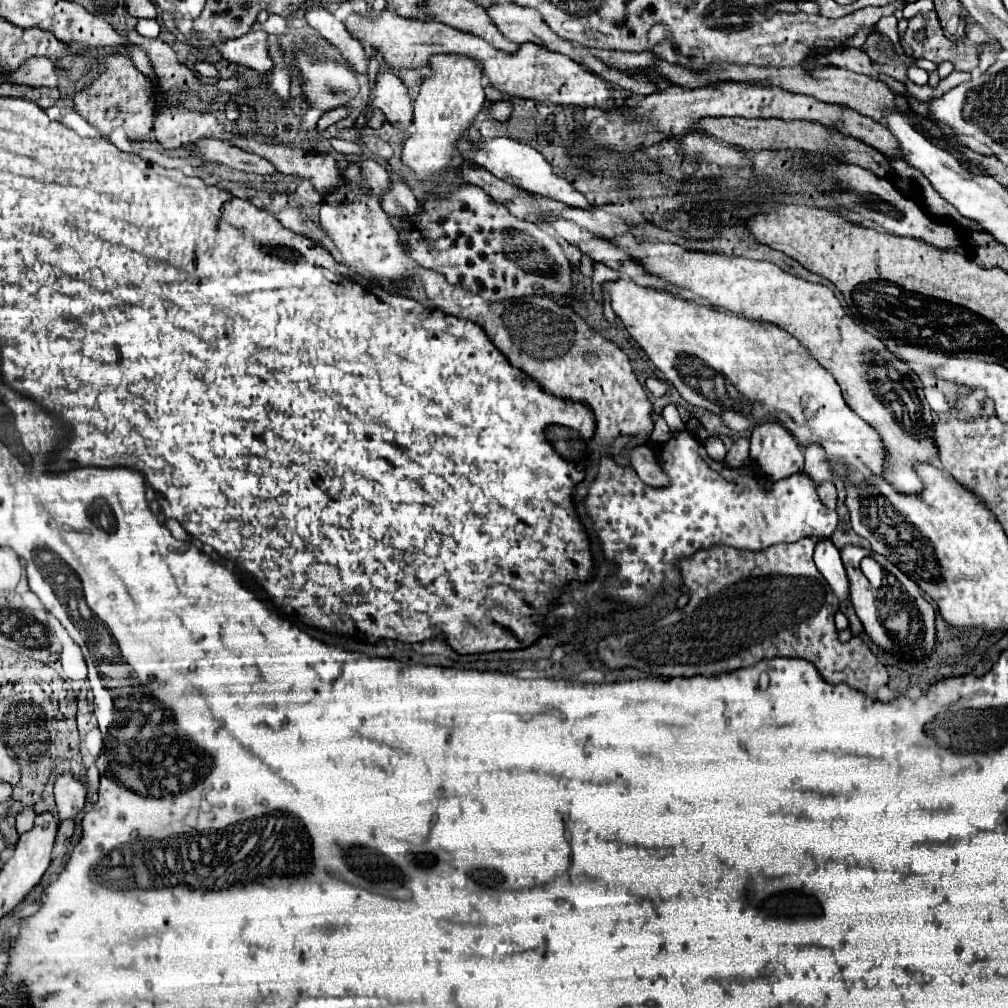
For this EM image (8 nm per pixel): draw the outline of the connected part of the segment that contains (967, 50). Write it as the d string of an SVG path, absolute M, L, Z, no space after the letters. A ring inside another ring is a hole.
M928 11L918 13L914 19L910 19L910 27L902 43L914 49L914 59L928 59L936 65L940 65L942 61L950 61L952 65L978 65L978 47L986 41L986 31L982 31L976 23L968 23L964 39L946 39L938 23L936 11ZM920 29L926 29L926 43L914 41L914 33Z

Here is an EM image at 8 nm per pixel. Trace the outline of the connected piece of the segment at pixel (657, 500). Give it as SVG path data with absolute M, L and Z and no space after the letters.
M680 431L674 437L660 445L658 457L662 469L672 479L672 485L654 489L644 485L632 469L616 465L610 457L604 457L600 463L600 475L590 485L590 493L586 499L586 509L594 521L594 529L598 539L602 541L602 549L608 561L618 563L618 573L608 579L606 591L618 599L632 605L644 605L652 599L654 591L662 587L662 583L682 585L680 571L676 569L678 557L690 557L700 549L708 549L712 545L730 545L736 549L760 551L776 543L794 543L802 537L830 537L838 525L836 511L830 511L822 505L816 493L816 483L804 475L796 473L782 481L776 481L770 491L762 489L762 479L752 473L752 469L732 469L724 463L710 461L702 453L702 445L688 433Z

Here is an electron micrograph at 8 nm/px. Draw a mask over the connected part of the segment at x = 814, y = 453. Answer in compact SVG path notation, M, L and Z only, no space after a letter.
M810 445L804 449L804 455L806 455L806 467L804 471L818 483L822 481L832 481L832 473L830 473L830 467L828 467L828 461L824 459L824 451L820 451L820 447L816 445Z

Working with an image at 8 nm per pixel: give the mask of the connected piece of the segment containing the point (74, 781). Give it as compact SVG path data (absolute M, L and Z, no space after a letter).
M72 771L62 773L56 777L54 797L56 797L56 809L60 821L76 817L86 801L86 785L82 779L74 777Z

